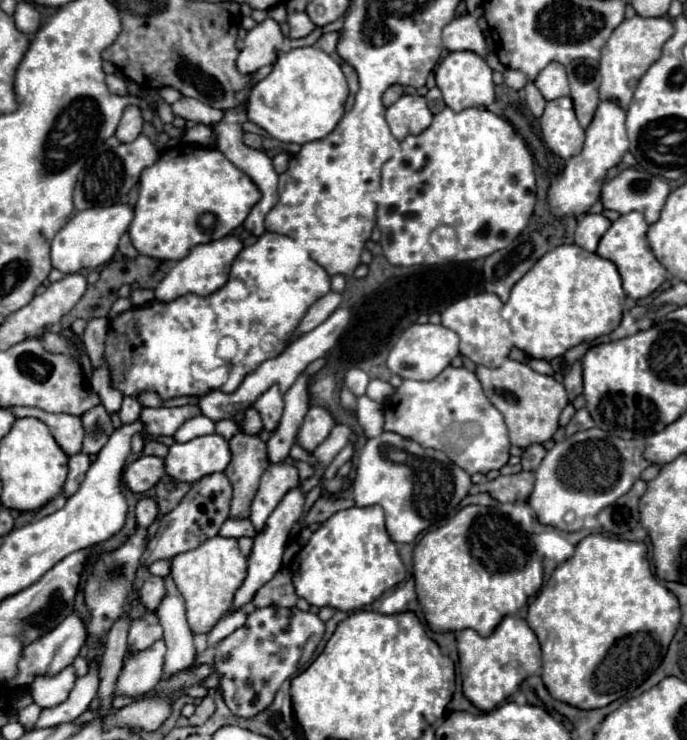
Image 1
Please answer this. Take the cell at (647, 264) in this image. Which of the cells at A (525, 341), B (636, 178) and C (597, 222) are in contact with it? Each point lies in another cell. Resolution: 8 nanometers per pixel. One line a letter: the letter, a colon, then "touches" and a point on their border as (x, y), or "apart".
A: touches (617, 271)
B: touches (637, 211)
C: touches (601, 236)

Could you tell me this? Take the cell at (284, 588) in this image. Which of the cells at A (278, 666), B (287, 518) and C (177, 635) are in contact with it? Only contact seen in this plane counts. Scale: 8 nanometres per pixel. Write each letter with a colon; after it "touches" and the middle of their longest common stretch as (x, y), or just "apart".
A: touches (274, 605)
B: touches (264, 583)
C: apart

